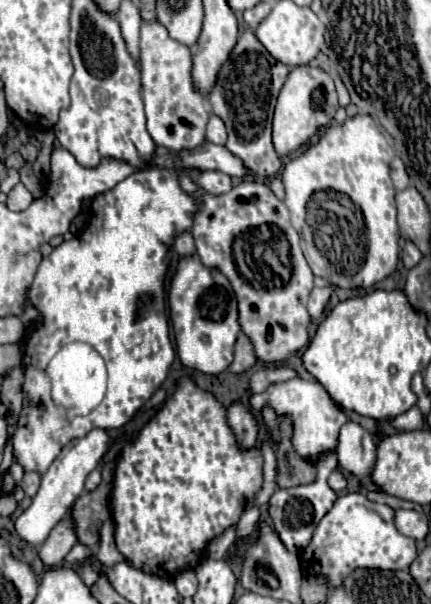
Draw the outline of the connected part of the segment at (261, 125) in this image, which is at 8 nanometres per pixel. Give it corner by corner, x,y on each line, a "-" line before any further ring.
246,30
244,34
240,34
238,44
234,46
230,58
226,60
226,64
218,74
212,92
208,94
212,112
224,120
228,130
228,140
224,146
232,154
236,154
244,162
244,166
248,166
252,176
274,178
282,168
280,158
274,152
270,134
276,98
288,72
290,68
274,60
266,52
266,48
258,42
258,38
250,30

